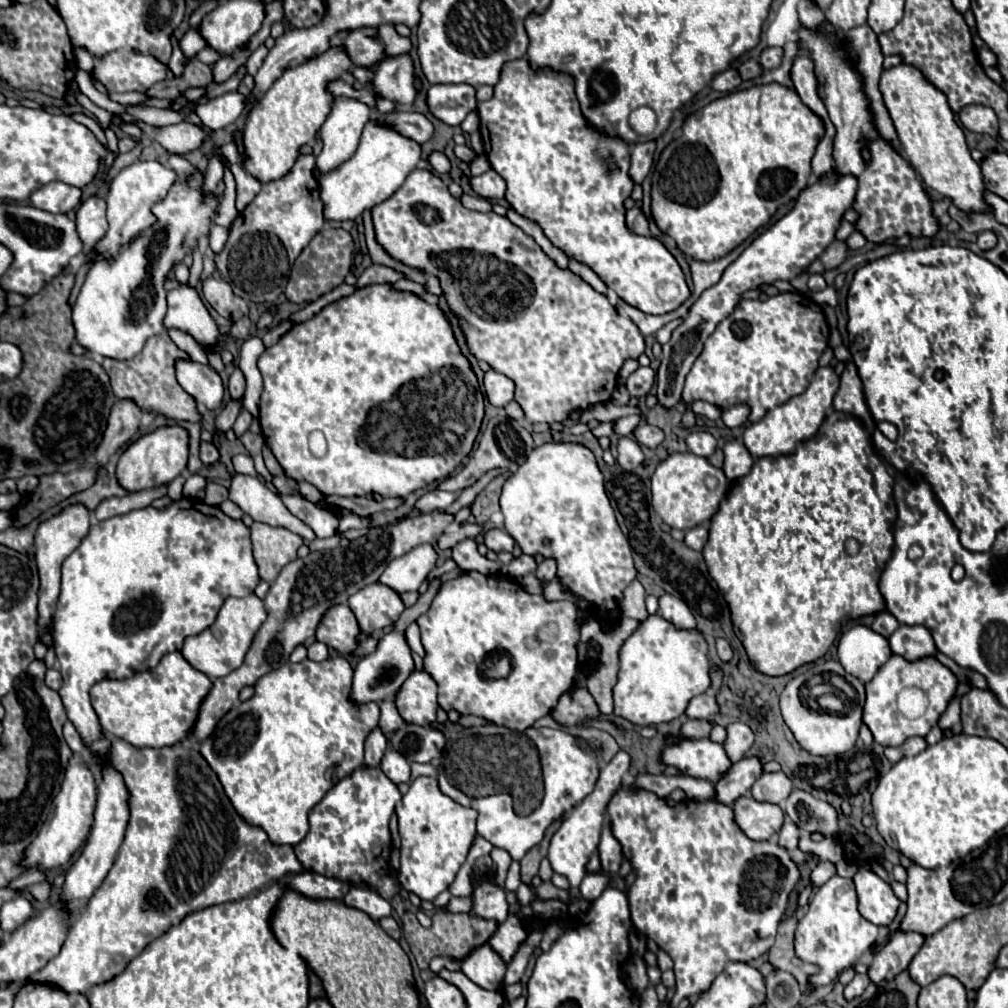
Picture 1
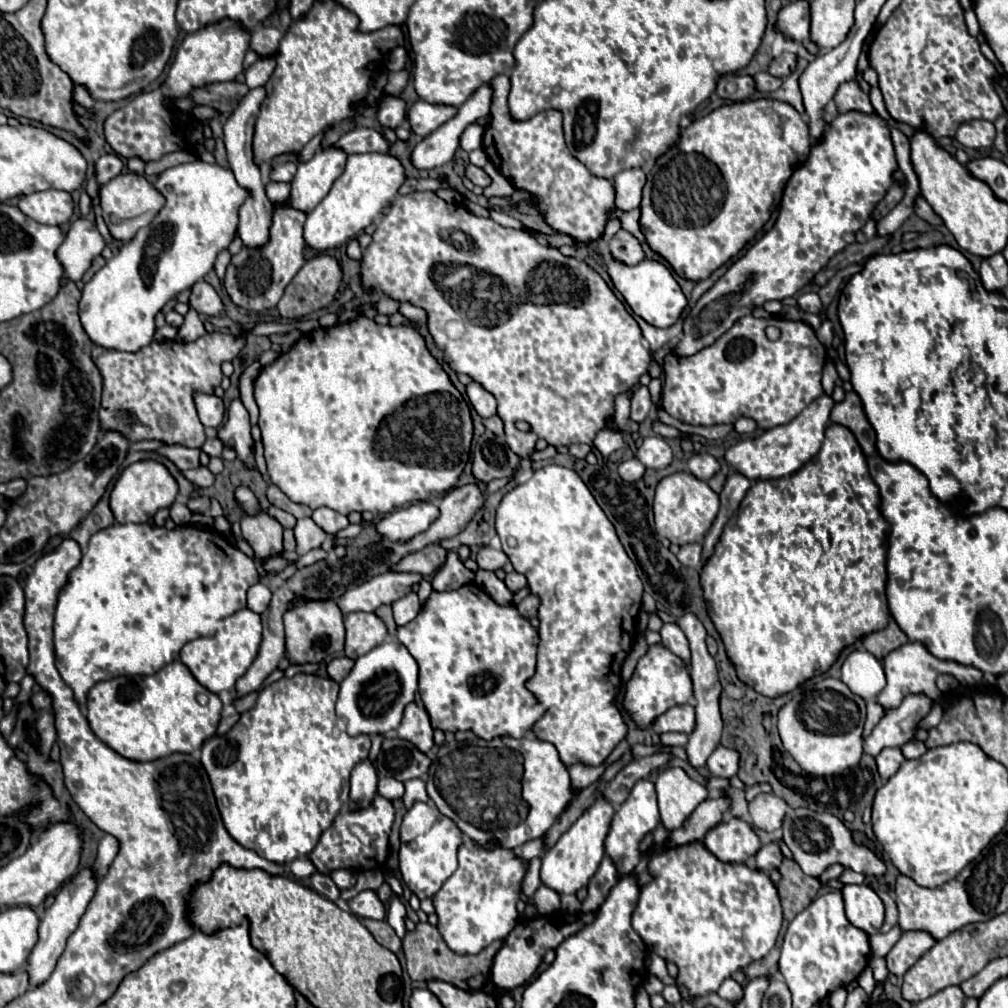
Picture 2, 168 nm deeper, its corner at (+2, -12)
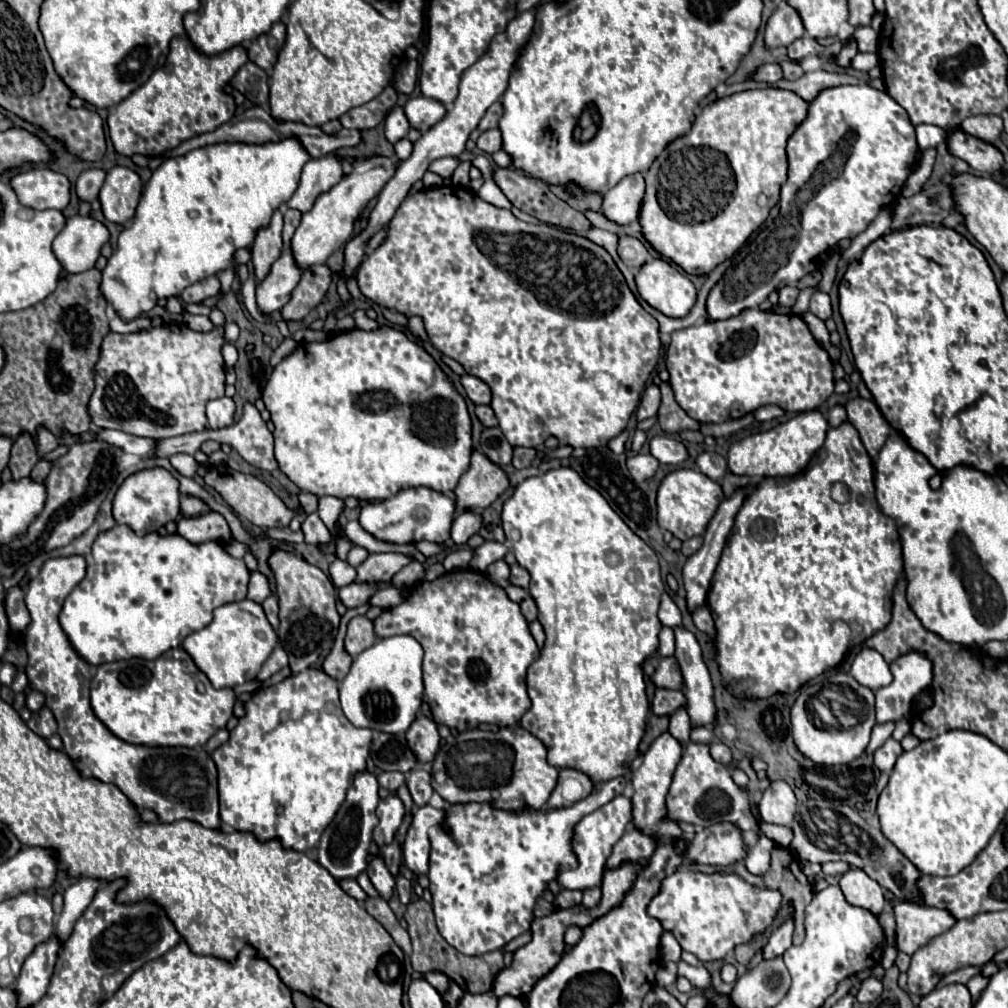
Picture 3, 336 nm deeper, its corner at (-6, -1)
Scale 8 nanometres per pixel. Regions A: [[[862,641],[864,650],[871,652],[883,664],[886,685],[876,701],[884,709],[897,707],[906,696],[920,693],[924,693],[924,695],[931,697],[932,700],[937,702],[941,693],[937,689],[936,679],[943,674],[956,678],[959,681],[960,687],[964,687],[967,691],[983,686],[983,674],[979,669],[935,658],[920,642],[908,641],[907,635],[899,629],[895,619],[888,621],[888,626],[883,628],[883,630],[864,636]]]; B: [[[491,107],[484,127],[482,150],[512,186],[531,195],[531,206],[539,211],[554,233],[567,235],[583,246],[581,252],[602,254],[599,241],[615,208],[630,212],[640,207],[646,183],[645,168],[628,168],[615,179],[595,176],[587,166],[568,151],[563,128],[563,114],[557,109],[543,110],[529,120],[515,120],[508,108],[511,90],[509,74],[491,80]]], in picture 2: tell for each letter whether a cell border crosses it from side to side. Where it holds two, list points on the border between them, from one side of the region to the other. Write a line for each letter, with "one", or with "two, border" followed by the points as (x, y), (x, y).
A: two, border (908, 641), (893, 649), (882, 661)
B: two, border (614, 179), (614, 205), (616, 207)

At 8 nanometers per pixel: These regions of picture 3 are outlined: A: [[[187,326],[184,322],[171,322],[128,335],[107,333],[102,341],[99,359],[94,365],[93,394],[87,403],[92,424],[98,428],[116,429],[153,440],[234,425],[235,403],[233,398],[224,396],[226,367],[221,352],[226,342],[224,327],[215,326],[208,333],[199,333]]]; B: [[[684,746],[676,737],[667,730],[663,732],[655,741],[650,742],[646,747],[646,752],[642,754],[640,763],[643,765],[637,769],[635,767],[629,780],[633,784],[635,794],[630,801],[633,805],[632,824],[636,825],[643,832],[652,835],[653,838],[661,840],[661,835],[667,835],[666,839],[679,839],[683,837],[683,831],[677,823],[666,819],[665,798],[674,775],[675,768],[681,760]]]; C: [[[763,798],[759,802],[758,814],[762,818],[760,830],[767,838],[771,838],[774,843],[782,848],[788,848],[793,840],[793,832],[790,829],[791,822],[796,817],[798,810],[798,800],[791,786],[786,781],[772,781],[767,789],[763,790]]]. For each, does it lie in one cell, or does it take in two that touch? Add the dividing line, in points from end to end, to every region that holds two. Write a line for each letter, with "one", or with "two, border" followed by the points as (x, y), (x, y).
A: two, border (223, 396), (212, 398), (205, 405), (208, 427)
B: one
C: two, border (762, 822), (776, 824), (789, 826)

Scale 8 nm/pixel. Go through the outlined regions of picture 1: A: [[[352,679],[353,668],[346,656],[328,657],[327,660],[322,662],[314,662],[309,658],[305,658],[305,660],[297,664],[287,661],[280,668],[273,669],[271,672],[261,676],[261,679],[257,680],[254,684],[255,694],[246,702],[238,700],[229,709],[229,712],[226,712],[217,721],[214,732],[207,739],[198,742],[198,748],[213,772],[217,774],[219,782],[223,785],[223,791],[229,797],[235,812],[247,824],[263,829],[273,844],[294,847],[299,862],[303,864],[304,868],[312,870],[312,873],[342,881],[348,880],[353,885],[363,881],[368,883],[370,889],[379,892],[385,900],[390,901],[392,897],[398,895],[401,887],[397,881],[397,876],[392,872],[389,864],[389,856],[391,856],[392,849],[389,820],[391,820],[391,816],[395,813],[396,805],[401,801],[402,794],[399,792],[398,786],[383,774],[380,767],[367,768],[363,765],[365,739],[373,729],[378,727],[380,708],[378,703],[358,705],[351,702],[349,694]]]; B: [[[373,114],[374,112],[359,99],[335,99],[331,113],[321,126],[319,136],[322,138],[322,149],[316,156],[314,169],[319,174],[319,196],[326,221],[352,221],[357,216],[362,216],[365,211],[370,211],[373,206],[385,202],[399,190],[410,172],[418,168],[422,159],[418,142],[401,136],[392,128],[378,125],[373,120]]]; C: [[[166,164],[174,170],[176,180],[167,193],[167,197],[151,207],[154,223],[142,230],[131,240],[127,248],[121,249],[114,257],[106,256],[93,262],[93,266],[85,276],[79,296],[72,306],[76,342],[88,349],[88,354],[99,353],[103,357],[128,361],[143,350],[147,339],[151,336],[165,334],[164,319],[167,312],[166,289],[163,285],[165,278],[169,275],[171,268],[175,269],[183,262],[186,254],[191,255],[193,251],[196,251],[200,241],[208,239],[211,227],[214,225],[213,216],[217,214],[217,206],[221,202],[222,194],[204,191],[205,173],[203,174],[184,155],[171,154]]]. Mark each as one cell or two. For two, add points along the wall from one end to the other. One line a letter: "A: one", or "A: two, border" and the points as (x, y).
A: two, border (364, 765), (361, 765), (337, 782), (312, 808), (307, 816), (308, 831), (293, 846)
B: two, border (372, 120), (362, 129), (356, 149), (352, 155), (339, 167), (319, 177)
C: one

